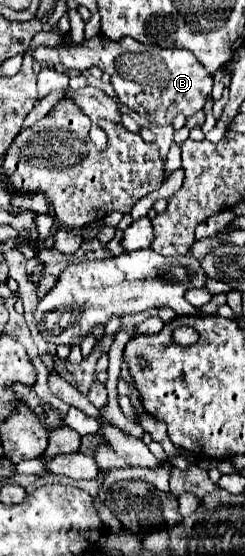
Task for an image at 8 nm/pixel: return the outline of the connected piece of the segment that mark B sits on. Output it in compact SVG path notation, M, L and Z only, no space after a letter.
M97 35L93 39L83 39L81 45L67 43L63 39L59 47L37 47L33 51L33 61L41 65L61 63L67 69L79 69L79 71L87 69L87 65L97 65L103 73L111 77L111 85L119 101L129 109L137 111L139 115L147 113L147 119L155 123L157 117L153 113L171 113L171 122L179 113L183 113L185 117L195 115L199 109L203 109L205 97L211 95L211 87L213 87L213 77L205 73L205 69L201 69L197 57L193 57L193 53L189 53L187 49L177 49L177 47L163 49L157 45L153 47L141 45L131 37L109 41L107 37Z

